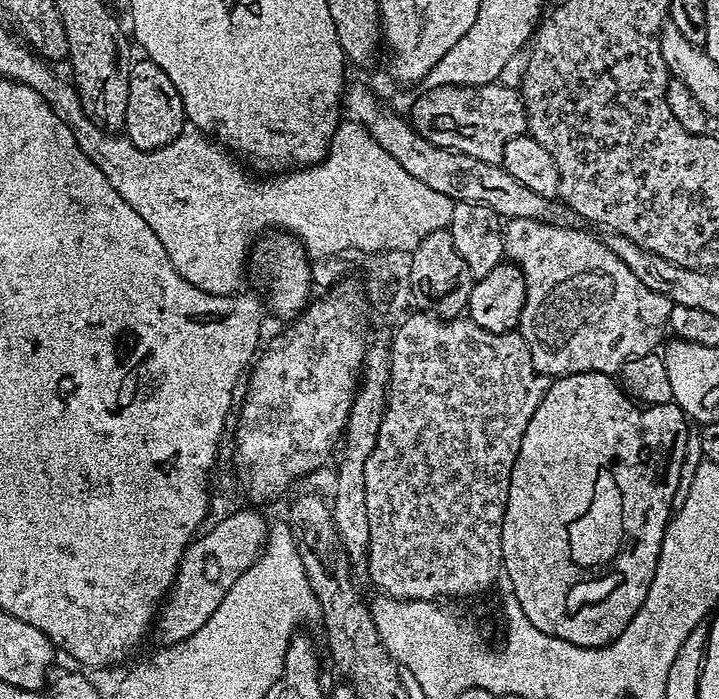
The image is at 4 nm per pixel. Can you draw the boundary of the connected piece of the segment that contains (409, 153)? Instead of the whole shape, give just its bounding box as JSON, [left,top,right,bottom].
[342,84,578,228]

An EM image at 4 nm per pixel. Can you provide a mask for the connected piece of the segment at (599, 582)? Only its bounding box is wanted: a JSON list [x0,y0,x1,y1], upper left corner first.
[502,372,689,648]

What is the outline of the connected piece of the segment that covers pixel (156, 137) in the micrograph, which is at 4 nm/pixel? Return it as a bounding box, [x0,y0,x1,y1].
[123,59,185,150]

